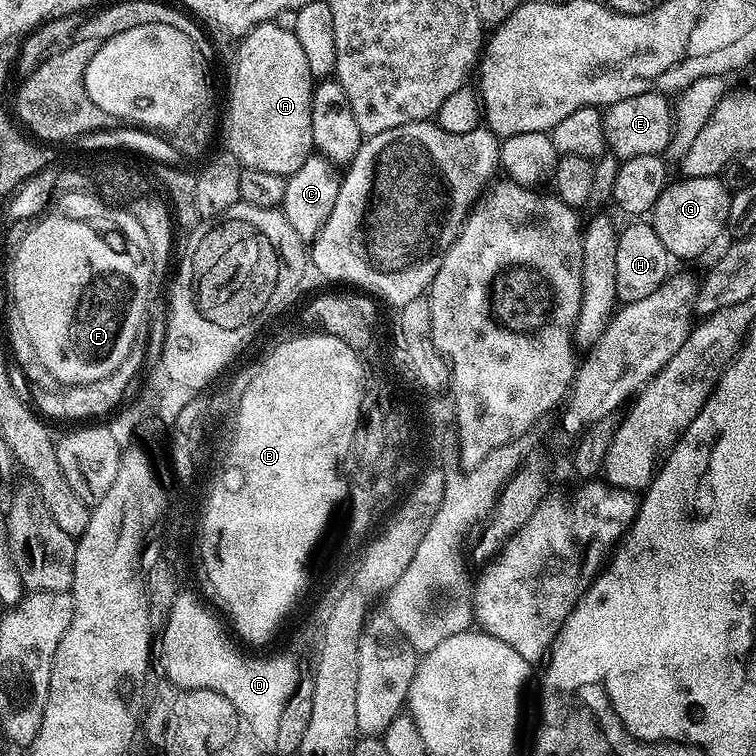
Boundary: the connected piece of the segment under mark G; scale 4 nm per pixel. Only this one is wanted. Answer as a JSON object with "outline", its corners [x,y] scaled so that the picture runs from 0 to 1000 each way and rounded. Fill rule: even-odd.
{"outline":[[[951,231],[902,235],[898,239],[897,243],[892,241],[880,249],[860,282],[860,295],[864,304],[870,310],[870,315],[876,315],[876,325],[881,325],[885,339],[896,345],[913,344],[918,339],[929,337],[956,307],[960,307],[963,284],[966,283],[966,267],[968,266],[968,254]]]}

